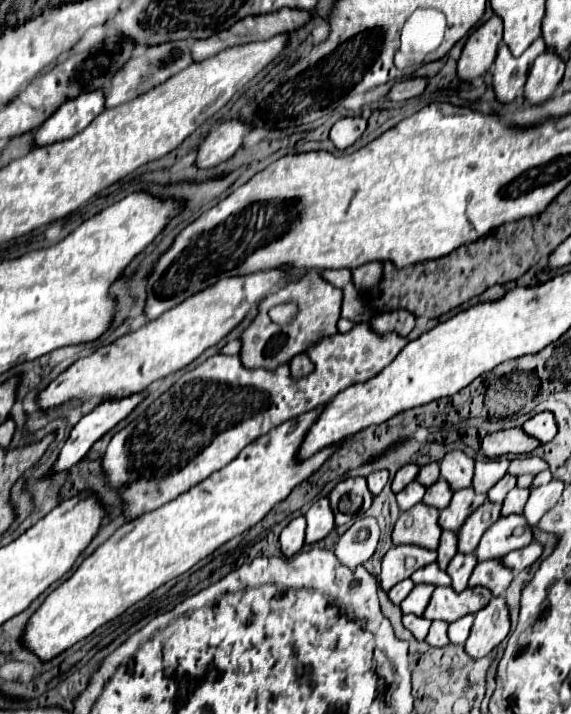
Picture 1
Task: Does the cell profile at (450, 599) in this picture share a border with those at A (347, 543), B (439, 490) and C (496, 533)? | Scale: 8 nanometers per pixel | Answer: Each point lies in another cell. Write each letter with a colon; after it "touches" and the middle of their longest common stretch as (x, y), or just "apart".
A: apart
B: apart
C: apart

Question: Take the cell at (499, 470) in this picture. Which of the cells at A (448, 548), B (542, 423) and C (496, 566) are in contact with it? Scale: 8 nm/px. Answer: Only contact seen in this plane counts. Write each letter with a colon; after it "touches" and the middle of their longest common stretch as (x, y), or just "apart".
A: apart
B: apart
C: apart

